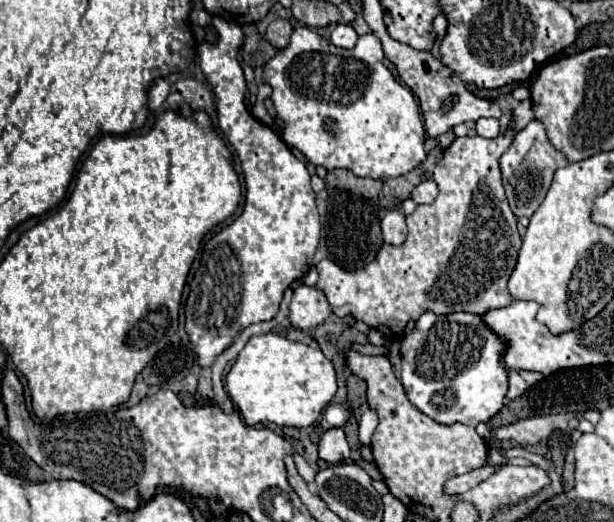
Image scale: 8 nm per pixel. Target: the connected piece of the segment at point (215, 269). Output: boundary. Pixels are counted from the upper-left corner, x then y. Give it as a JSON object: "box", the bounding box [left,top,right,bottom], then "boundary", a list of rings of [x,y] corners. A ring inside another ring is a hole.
{"box":[185,16,321,368],"boundary":[[[213,16],[213,26],[219,32],[219,42],[215,44],[203,42],[199,46],[199,66],[207,82],[211,84],[211,92],[215,96],[219,128],[227,136],[227,140],[231,142],[231,146],[235,148],[241,160],[247,192],[245,192],[243,212],[229,226],[225,226],[221,232],[217,232],[211,240],[205,242],[199,266],[189,284],[189,296],[185,302],[185,332],[193,344],[201,368],[209,368],[215,362],[215,358],[233,344],[235,336],[243,328],[271,320],[277,314],[285,290],[295,280],[301,280],[309,270],[309,266],[313,264],[313,254],[319,244],[319,228],[321,228],[319,212],[315,204],[315,192],[309,184],[311,176],[307,172],[307,166],[301,160],[297,160],[289,150],[289,146],[269,126],[261,124],[247,108],[245,102],[247,86],[243,78],[243,70],[237,62],[237,48],[243,42],[241,26],[231,24],[219,16]]]}

